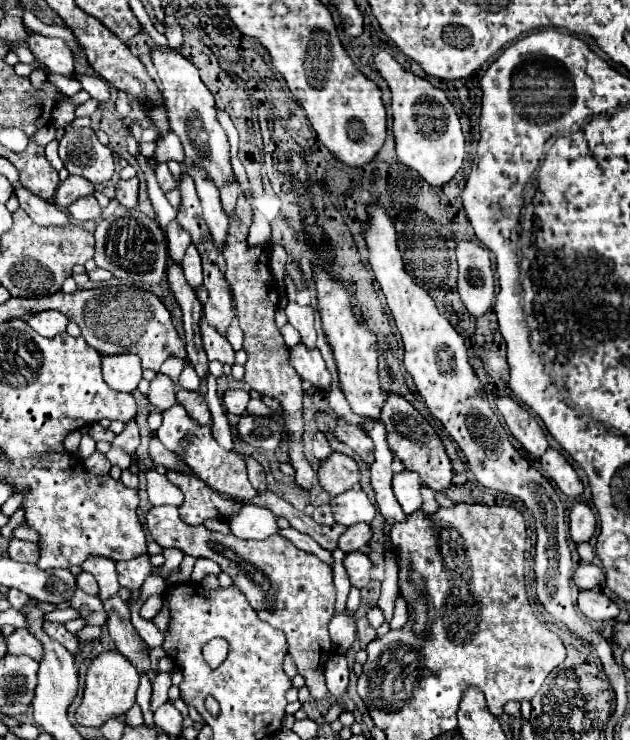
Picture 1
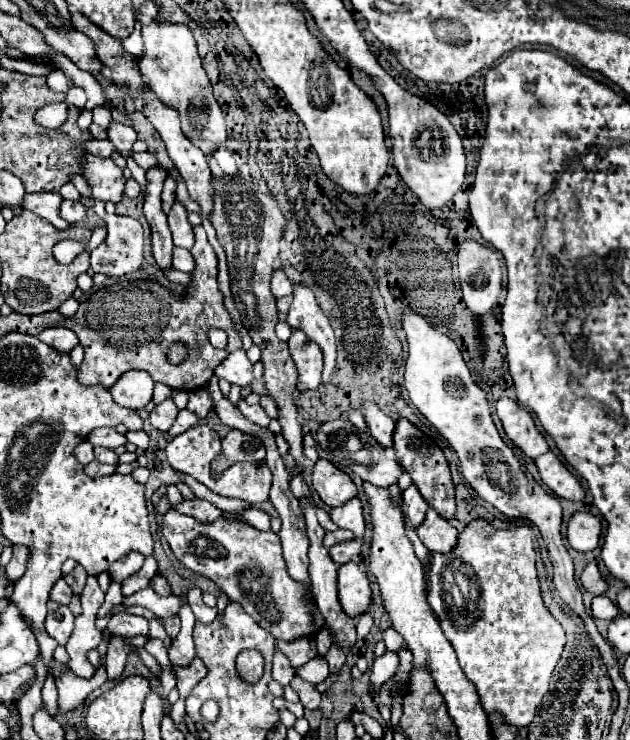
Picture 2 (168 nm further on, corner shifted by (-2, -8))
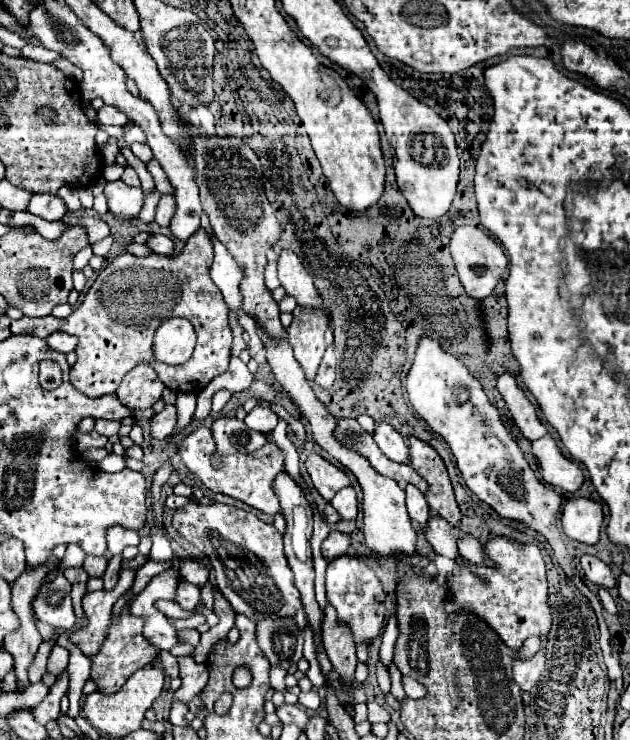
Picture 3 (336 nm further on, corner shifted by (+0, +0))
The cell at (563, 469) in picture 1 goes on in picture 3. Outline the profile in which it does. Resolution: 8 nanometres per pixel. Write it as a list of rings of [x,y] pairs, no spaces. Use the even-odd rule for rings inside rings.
[[[547,434],[533,442],[533,456],[539,462],[539,474],[543,480],[563,492],[577,492],[583,484],[583,472],[577,462],[565,458],[557,442]]]

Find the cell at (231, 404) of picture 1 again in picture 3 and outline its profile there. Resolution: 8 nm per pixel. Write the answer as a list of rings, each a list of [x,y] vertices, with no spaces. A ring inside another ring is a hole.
[[[255,406],[247,416],[245,416],[245,424],[257,432],[273,432],[273,428],[277,426],[277,416],[269,406]]]

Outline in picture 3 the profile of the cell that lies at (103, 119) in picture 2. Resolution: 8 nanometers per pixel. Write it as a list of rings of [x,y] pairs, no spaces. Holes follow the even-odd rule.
[[[103,106],[97,110],[97,118],[101,124],[127,124],[127,116],[113,106]]]

